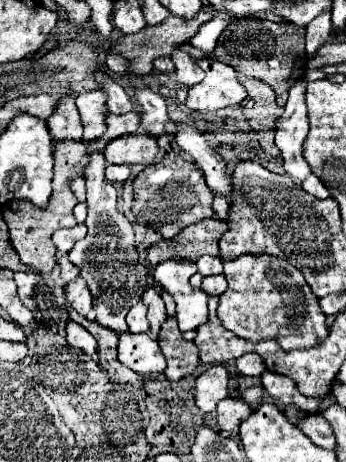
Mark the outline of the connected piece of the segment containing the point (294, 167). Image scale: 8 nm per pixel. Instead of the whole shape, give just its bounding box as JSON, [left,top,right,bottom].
[276,80,310,182]

